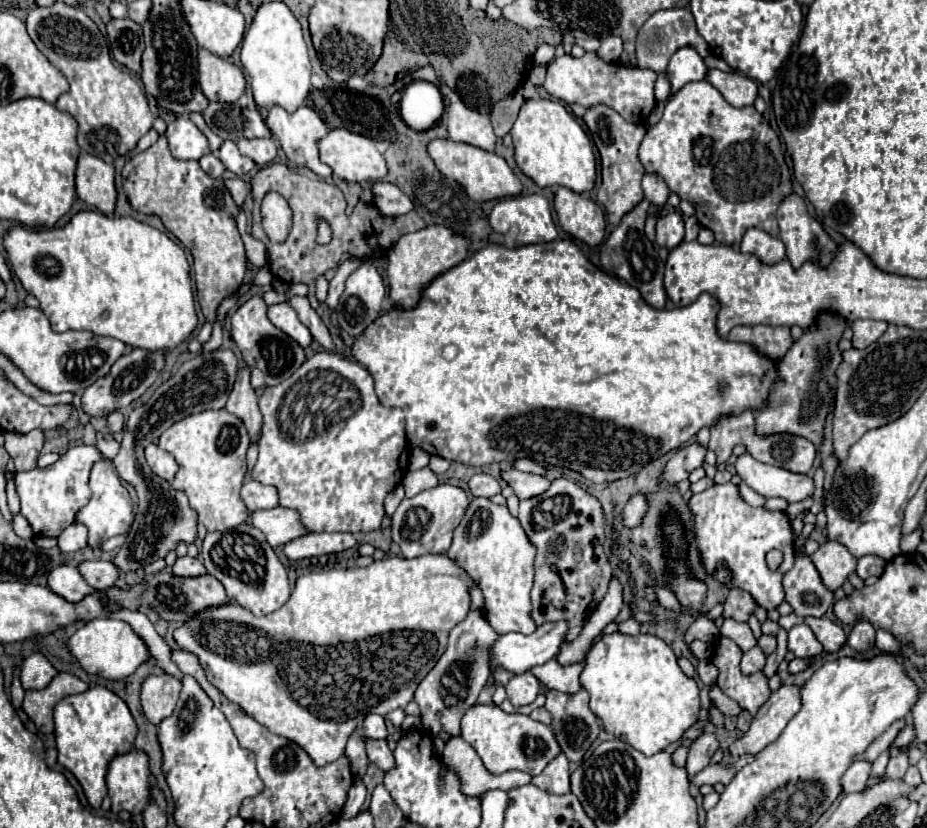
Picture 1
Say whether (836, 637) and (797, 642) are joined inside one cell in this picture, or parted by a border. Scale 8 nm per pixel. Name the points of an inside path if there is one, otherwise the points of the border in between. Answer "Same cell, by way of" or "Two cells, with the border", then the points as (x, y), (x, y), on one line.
Two cells, with the border (804, 622), (812, 629), (816, 639), (822, 644), (824, 652)

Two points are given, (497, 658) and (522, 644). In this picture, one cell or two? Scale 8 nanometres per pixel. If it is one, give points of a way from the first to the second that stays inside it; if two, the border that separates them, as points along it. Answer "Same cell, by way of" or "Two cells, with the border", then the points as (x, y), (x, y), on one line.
Same cell, by way of (517, 638)

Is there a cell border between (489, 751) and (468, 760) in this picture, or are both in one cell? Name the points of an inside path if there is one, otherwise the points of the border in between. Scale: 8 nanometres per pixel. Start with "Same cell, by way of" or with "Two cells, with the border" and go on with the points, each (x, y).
Two cells, with the border (460, 736), (475, 749), (479, 758), (483, 761), (483, 766), (490, 773), (499, 775), (506, 771), (518, 770), (525, 771), (532, 776)

